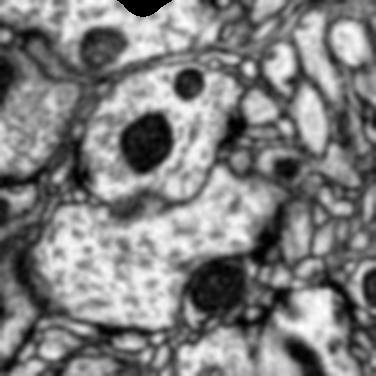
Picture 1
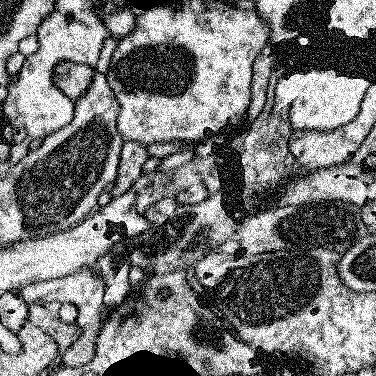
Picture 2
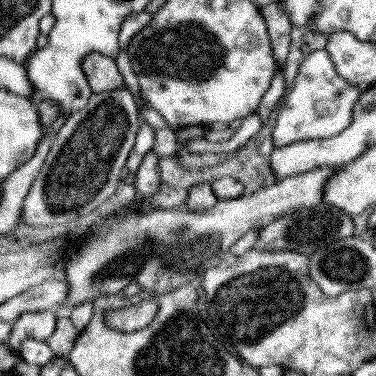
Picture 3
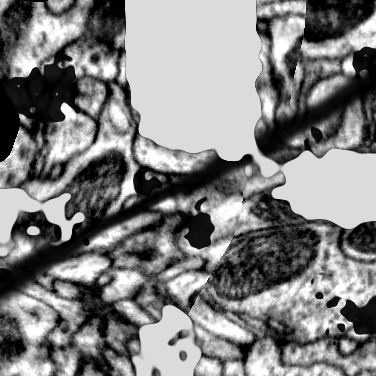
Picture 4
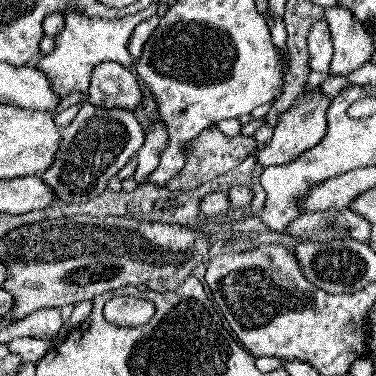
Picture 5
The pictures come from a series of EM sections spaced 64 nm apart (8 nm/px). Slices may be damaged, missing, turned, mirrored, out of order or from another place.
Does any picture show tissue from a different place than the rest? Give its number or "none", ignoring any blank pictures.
1

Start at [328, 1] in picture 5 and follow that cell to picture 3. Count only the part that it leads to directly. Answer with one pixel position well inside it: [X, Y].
[298, 8]

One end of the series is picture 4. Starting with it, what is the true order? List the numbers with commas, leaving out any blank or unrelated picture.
4, 2, 3, 5

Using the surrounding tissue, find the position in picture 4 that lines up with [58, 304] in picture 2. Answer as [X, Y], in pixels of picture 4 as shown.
[48, 282]

